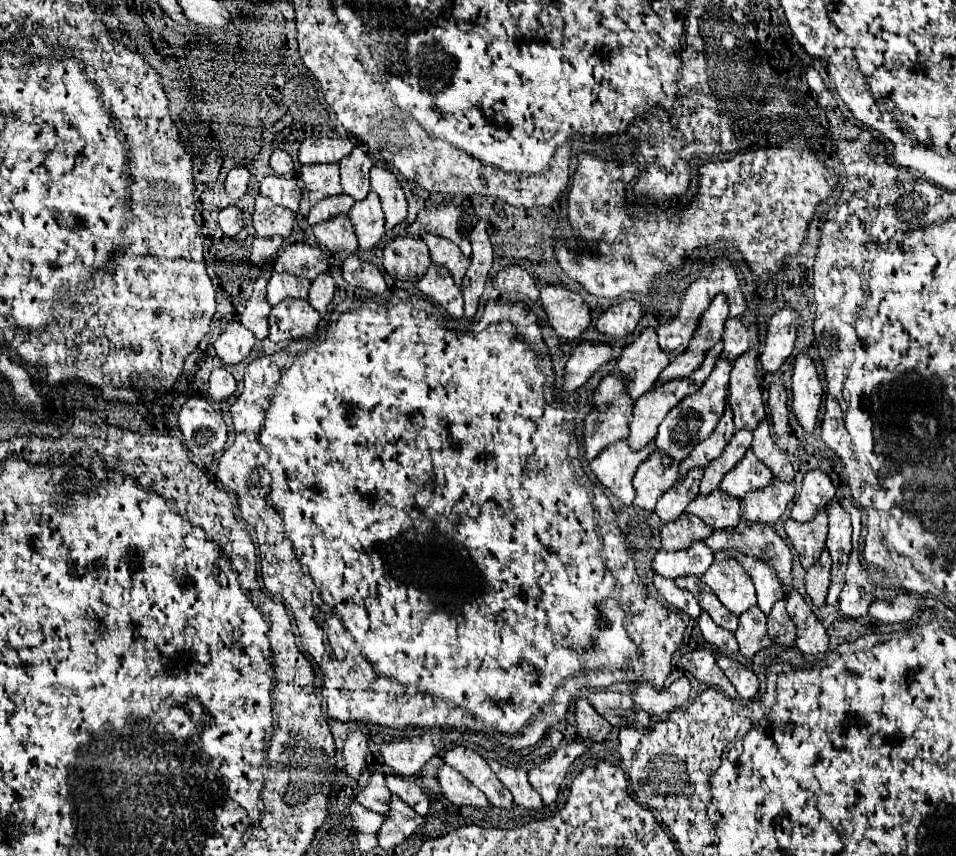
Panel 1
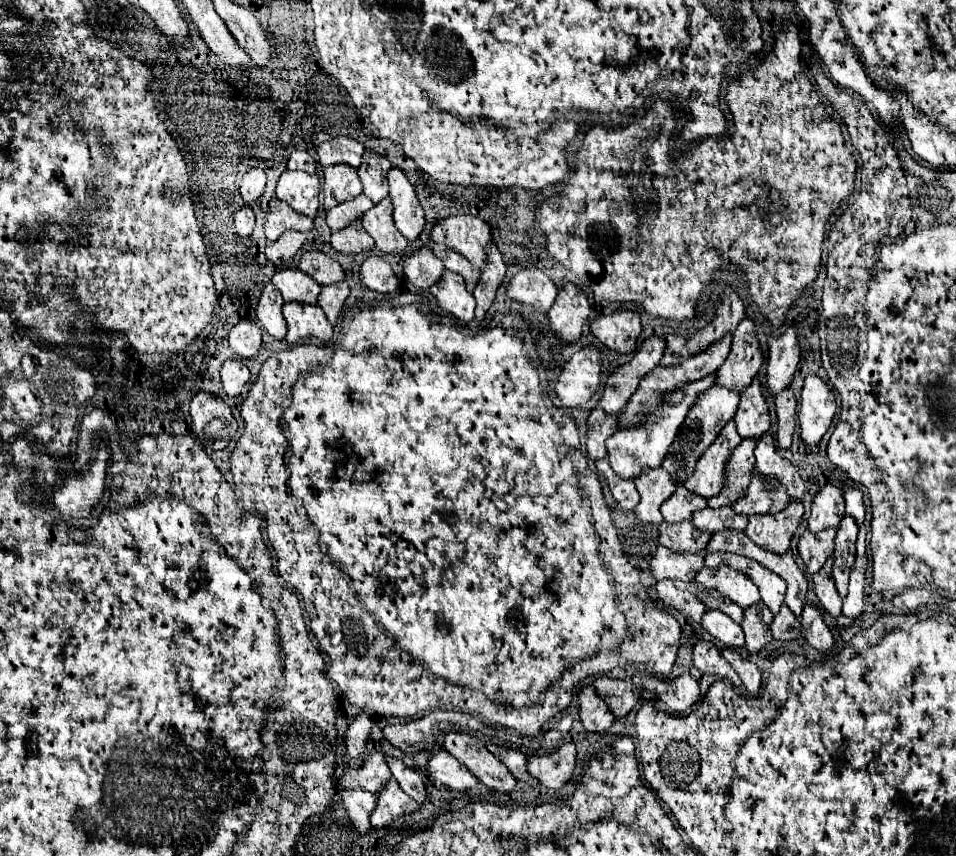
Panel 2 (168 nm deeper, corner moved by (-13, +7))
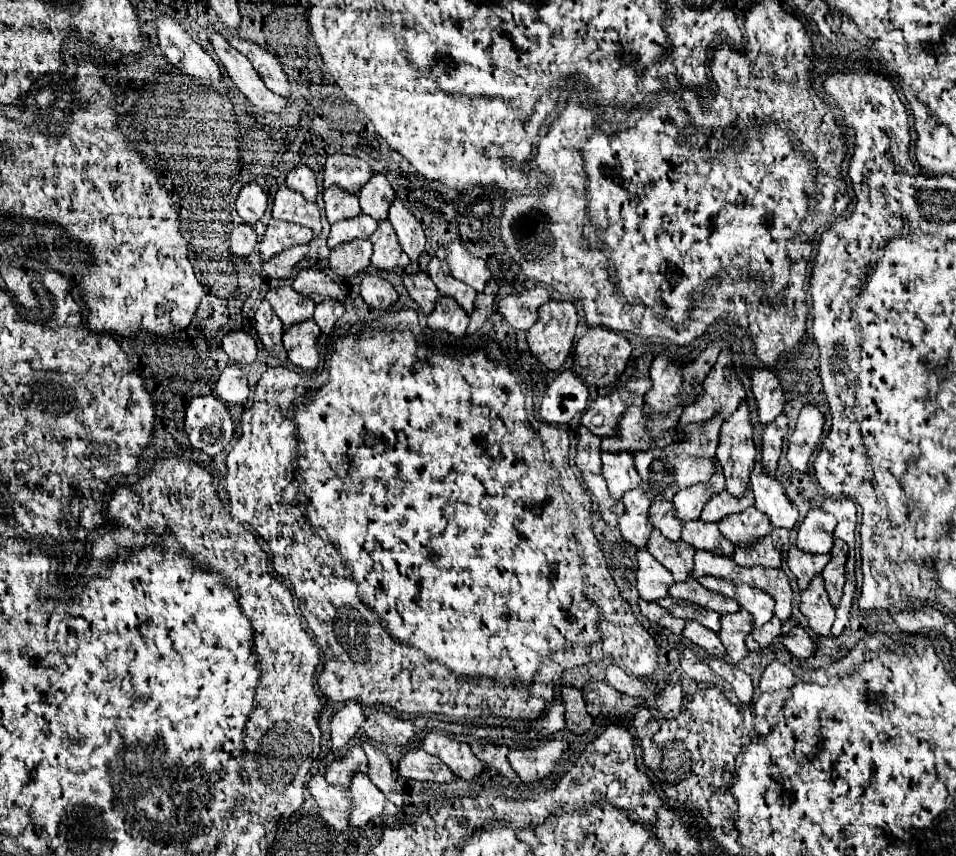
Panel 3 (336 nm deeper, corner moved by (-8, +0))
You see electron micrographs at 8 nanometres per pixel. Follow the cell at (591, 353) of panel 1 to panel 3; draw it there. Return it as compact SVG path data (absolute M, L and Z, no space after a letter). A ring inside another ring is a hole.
M566 370L546 388L540 402L540 418L552 426L568 424L576 414L586 408L588 388L578 374Z

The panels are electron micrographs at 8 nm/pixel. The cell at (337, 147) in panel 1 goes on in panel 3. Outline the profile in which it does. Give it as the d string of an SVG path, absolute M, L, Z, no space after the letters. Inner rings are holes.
M332 154L326 160L324 166L324 188L338 186L350 194L356 194L366 180L374 176L372 168L368 162L356 158L356 156L346 156L346 154Z

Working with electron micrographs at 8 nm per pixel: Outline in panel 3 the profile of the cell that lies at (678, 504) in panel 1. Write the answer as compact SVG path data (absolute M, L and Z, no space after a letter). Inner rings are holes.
M652 502L650 512L648 512L648 520L652 522L654 528L658 528L668 540L680 540L680 532L682 532L682 522L674 516L674 506L672 502Z

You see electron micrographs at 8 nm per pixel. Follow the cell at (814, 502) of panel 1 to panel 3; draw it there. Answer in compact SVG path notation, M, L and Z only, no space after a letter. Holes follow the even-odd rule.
M812 508L802 520L796 536L796 546L802 552L810 554L826 554L834 546L834 526L836 518L826 514L820 508Z

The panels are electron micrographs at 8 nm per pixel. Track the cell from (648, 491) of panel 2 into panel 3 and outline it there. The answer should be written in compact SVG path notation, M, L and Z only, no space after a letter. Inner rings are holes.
M634 488L622 496L622 502L626 506L624 514L618 518L618 528L622 532L622 540L636 548L644 548L648 542L648 536L652 532L652 524L648 522L648 508L650 500L648 496L640 490Z

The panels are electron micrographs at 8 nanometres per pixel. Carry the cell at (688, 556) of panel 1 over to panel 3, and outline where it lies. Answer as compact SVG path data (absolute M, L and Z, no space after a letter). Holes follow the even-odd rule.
M638 550L638 572L636 572L636 588L642 600L658 600L668 594L668 586L674 584L670 572L646 550Z

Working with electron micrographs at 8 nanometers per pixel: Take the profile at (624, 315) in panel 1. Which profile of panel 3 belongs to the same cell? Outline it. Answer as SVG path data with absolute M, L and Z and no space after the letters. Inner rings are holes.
M590 328L578 340L574 366L580 378L594 386L614 384L626 370L632 346L624 334L604 328Z

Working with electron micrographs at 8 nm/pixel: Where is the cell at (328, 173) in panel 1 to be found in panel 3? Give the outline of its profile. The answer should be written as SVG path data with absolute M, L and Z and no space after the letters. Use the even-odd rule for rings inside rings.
M330 186L328 190L324 190L324 210L326 210L326 218L330 224L362 214L358 196L348 194L340 190L338 186Z

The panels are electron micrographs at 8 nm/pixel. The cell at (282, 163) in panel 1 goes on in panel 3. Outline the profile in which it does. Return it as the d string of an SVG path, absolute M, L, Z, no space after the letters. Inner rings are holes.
M300 164L300 166L296 166L294 170L290 170L290 174L288 174L288 178L286 178L286 184L288 184L292 190L300 192L306 200L316 202L316 194L318 194L316 174L314 174L308 166Z

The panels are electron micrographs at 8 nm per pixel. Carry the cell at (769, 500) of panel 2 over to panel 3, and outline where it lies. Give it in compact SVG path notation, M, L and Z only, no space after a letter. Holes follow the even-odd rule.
M748 508L746 512L726 516L718 524L718 528L734 546L754 546L758 540L772 532L770 520L756 508Z

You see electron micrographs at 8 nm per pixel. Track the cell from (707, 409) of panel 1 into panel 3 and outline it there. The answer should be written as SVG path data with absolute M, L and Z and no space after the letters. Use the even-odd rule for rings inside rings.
M714 416L706 424L688 424L686 438L678 444L670 444L664 450L648 450L648 452L636 452L634 454L634 466L638 468L638 474L642 476L640 488L650 496L650 500L672 500L676 492L682 488L688 488L698 482L708 482L714 474L714 452L718 446L718 432L722 426L722 418Z

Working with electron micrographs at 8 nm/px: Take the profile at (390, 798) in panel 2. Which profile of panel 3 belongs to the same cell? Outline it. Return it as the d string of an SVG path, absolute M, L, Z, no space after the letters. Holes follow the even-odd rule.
M356 774L350 780L350 826L362 828L368 820L382 814L396 814L398 808L368 780L366 774Z

